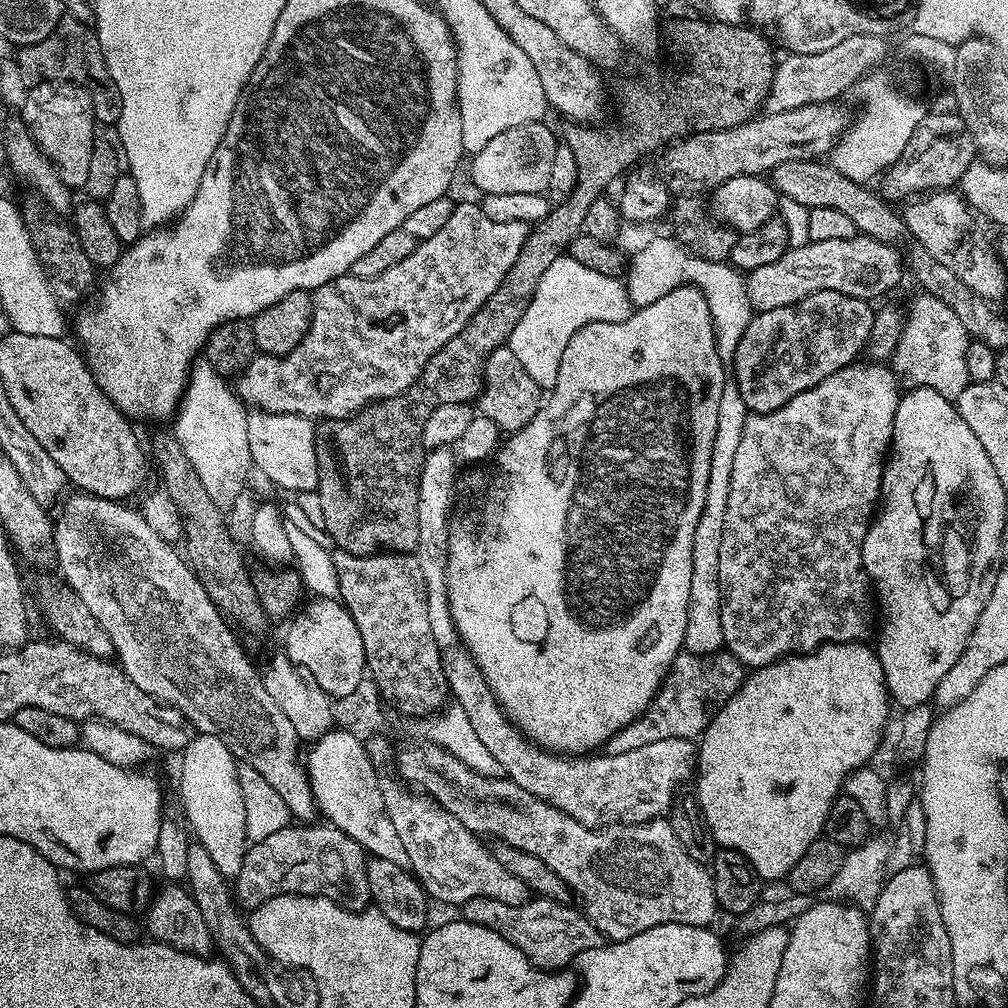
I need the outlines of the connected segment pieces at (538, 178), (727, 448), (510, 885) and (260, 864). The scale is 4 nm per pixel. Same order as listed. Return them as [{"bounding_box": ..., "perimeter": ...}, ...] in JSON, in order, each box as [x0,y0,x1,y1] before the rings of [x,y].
[{"bounding_box":[468,123,558,194],"perimeter":[[[547,123],[523,124],[510,130],[502,130],[482,150],[471,157],[468,176],[480,194],[538,194],[547,189],[550,182],[550,162],[554,162],[554,150],[558,143]]]},{"bounding_box":[684,383,749,656],"perimeter":[[[725,383],[722,398],[718,401],[718,434],[714,434],[714,454],[710,458],[710,482],[706,486],[706,506],[702,506],[702,518],[698,518],[698,526],[694,530],[688,621],[684,635],[684,648],[699,656],[719,652],[724,648],[720,617],[718,550],[722,546],[726,498],[730,498],[730,470],[734,470],[734,454],[738,450],[738,442],[742,442],[742,426],[749,415],[748,407],[742,402],[742,394],[738,394],[735,383]]]},{"bounding_box":[382,779,530,906],"perimeter":[[[385,779],[382,784],[382,798],[386,802],[386,814],[390,814],[390,822],[394,822],[394,830],[398,833],[398,839],[402,841],[402,847],[406,850],[406,858],[408,859],[407,867],[410,869],[413,876],[420,881],[420,885],[424,887],[424,891],[428,893],[433,901],[441,900],[444,904],[456,904],[462,906],[470,898],[494,898],[494,902],[502,902],[506,906],[522,906],[530,898],[530,889],[528,883],[524,880],[518,879],[514,874],[510,874],[510,870],[506,870],[506,866],[502,866],[496,860],[495,855],[491,851],[487,852],[483,848],[481,837],[474,835],[470,830],[466,830],[466,826],[462,826],[462,822],[458,822],[452,814],[445,808],[441,808],[435,800],[421,794],[416,790],[409,790],[399,779],[393,780]]]},{"bounding_box":[234,822,372,910],"perimeter":[[[300,822],[247,849],[242,868],[234,879],[234,896],[251,910],[275,896],[321,896],[349,910],[369,907],[372,895],[366,882],[369,857],[364,847],[327,822]]]}]

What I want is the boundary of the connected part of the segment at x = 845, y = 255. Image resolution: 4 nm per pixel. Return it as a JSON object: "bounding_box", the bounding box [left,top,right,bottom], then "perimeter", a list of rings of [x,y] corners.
{"bounding_box":[747,234,905,312],"perimeter":[[[861,234],[854,238],[834,238],[831,242],[810,242],[806,246],[789,248],[778,262],[769,262],[747,273],[748,297],[756,312],[790,306],[822,290],[834,290],[838,294],[850,294],[850,298],[876,302],[879,296],[898,287],[900,278],[905,275],[905,257],[899,250],[895,244],[884,244]]]}

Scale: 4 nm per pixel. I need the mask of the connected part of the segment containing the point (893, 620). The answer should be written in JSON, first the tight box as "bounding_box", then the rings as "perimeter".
{"bounding_box":[862,387,1004,709],"perimeter":[[[909,387],[894,414],[892,446],[884,462],[878,511],[862,542],[862,566],[874,585],[879,615],[888,616],[881,628],[879,625],[874,651],[884,671],[888,695],[901,704],[901,709],[929,703],[936,695],[938,682],[946,678],[950,666],[966,650],[1001,567],[1004,504],[1002,482],[994,474],[994,465],[974,430],[962,422],[955,403],[938,390]]]}

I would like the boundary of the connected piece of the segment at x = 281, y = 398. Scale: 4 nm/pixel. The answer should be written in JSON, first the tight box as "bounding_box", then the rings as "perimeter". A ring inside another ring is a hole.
{"bounding_box":[234,203,529,422],"perimeter":[[[457,203],[452,209],[450,218],[446,218],[446,226],[442,226],[442,230],[438,230],[438,234],[430,234],[430,238],[419,241],[416,248],[410,254],[406,254],[406,258],[402,258],[402,262],[390,266],[390,270],[365,280],[351,274],[339,276],[326,282],[321,288],[315,289],[311,293],[312,321],[307,334],[302,338],[302,342],[298,342],[298,346],[294,346],[294,350],[290,350],[290,354],[285,356],[257,354],[245,366],[244,371],[235,377],[234,391],[236,395],[244,401],[249,409],[260,409],[284,415],[302,415],[323,422],[326,420],[345,420],[347,416],[362,411],[367,404],[375,404],[377,400],[389,400],[402,394],[420,377],[426,362],[430,362],[430,358],[434,358],[434,354],[438,350],[442,350],[442,346],[446,346],[446,342],[450,342],[450,338],[457,336],[470,322],[470,318],[474,318],[474,314],[478,314],[478,310],[490,298],[490,294],[494,294],[494,290],[498,290],[498,286],[502,286],[506,274],[510,272],[510,266],[516,261],[526,242],[529,231],[529,225],[522,222],[490,222],[490,218],[486,218],[486,214],[480,209],[479,203]]]}

